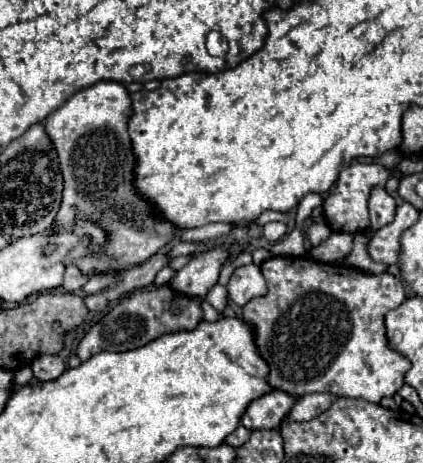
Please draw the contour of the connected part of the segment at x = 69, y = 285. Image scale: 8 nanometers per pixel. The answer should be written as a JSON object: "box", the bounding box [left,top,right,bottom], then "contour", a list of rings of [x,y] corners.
{"box":[63,264,93,292],"contour":[[[75,264],[65,266],[65,278],[63,278],[63,290],[65,292],[77,292],[85,286],[85,282],[91,278],[93,274],[85,274],[81,270],[77,270]]]}

